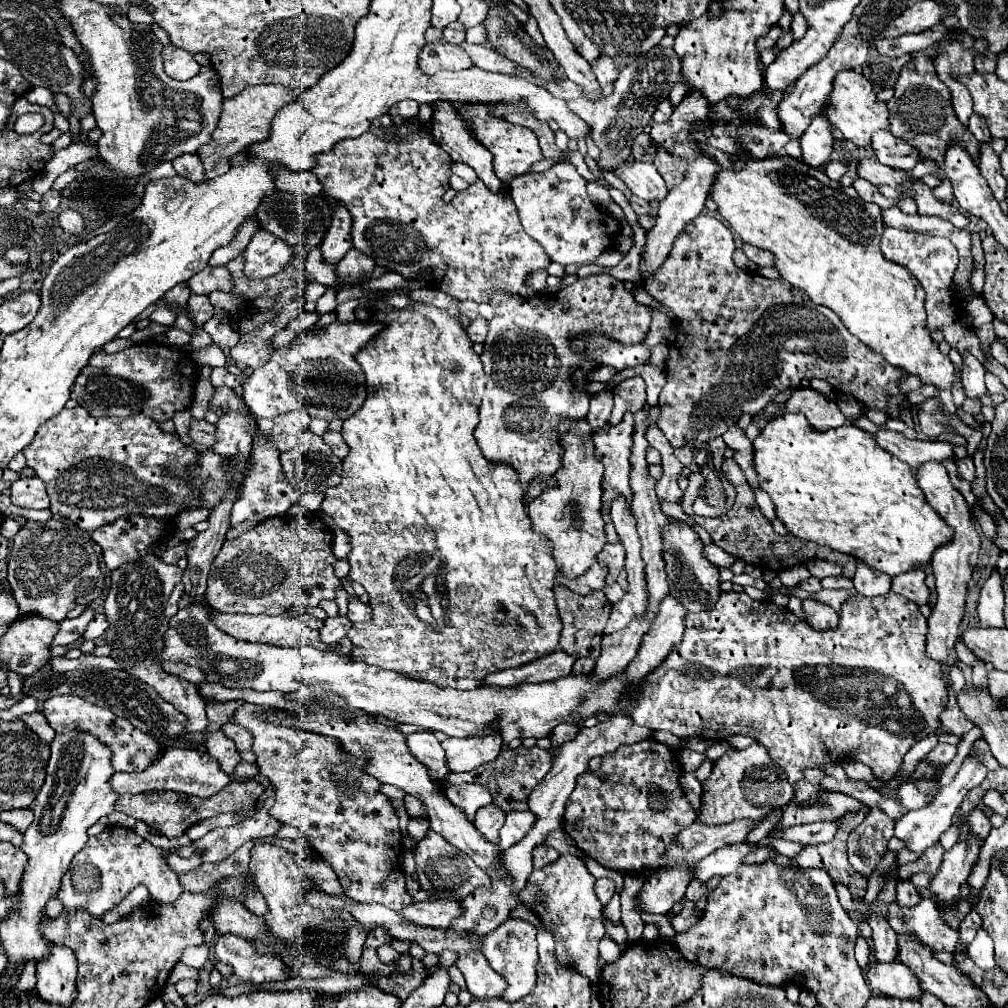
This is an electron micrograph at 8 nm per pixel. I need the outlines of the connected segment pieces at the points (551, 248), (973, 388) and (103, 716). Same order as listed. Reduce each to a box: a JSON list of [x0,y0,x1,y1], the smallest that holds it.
[[510,163,620,265],[962,357,1004,401],[42,693,162,771]]

